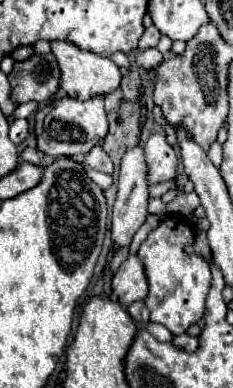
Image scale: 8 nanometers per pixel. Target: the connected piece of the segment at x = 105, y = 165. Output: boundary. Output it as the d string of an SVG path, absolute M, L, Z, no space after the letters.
M96 145L86 157L84 157L84 165L96 169L96 171L102 171L102 173L112 173L112 161L108 159L108 155L102 151L100 145Z

